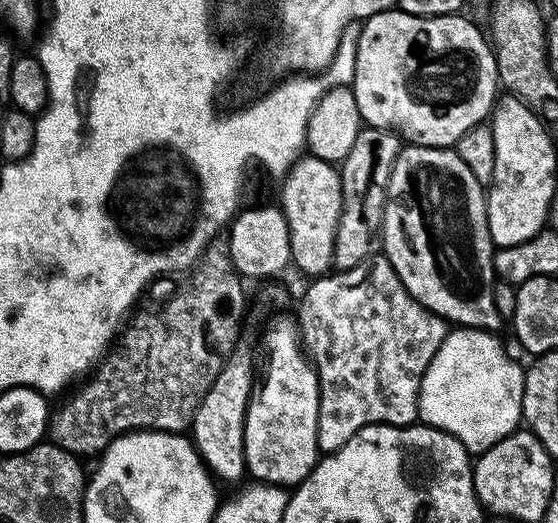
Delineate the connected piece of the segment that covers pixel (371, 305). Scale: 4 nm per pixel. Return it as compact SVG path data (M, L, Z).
M385 256L369 258L356 264L356 268L330 272L311 282L314 283L302 298L296 321L306 356L318 373L319 451L339 450L365 426L415 425L419 421L418 393L422 377L428 364L432 364L432 356L436 356L440 344L444 344L448 333L446 319L424 308L410 295Z

